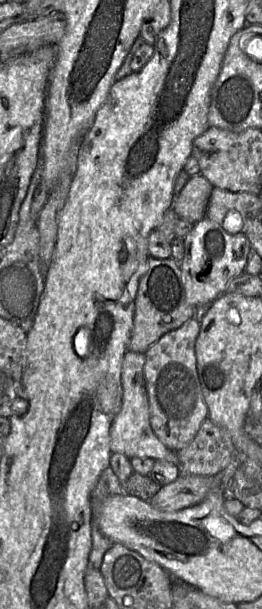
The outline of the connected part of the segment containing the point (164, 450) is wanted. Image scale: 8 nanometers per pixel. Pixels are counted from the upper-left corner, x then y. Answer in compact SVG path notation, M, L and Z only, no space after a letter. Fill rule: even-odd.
M127 350L123 357L121 383L122 404L115 416L110 430L110 451L120 453L128 459L151 458L175 463L176 452L167 448L155 435L150 425L149 402L144 381L145 353Z

